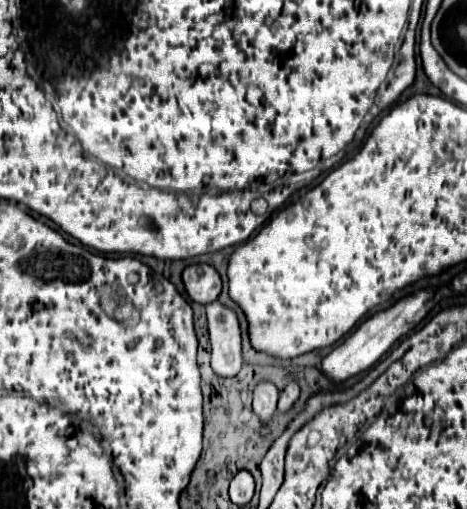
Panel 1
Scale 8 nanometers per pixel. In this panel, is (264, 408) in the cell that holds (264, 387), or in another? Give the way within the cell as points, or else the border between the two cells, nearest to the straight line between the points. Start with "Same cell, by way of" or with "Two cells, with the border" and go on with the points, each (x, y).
Same cell, by way of (265, 398)

